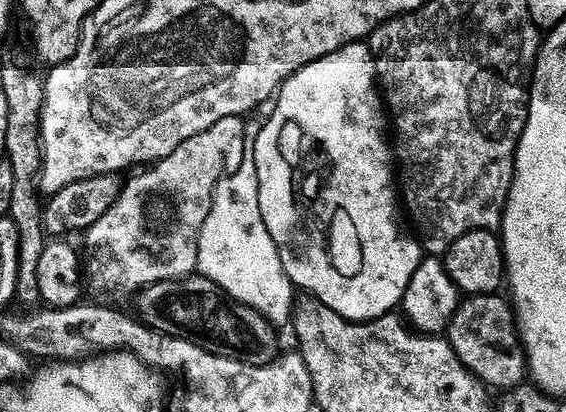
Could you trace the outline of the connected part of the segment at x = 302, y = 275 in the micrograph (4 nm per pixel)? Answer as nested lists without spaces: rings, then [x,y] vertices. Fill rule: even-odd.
[[[366,41],[350,42],[309,64],[293,71],[274,95],[275,107],[271,115],[263,122],[259,131],[254,131],[249,146],[249,157],[253,160],[257,172],[257,204],[261,204],[261,220],[277,244],[281,264],[289,276],[292,287],[303,289],[304,295],[321,300],[333,312],[337,312],[349,322],[372,322],[382,314],[392,313],[402,303],[403,293],[409,284],[409,276],[417,272],[417,264],[425,257],[425,251],[410,233],[399,227],[399,218],[395,209],[400,209],[401,198],[397,193],[397,154],[389,141],[389,118],[385,113],[385,103],[375,76],[375,58]]]

